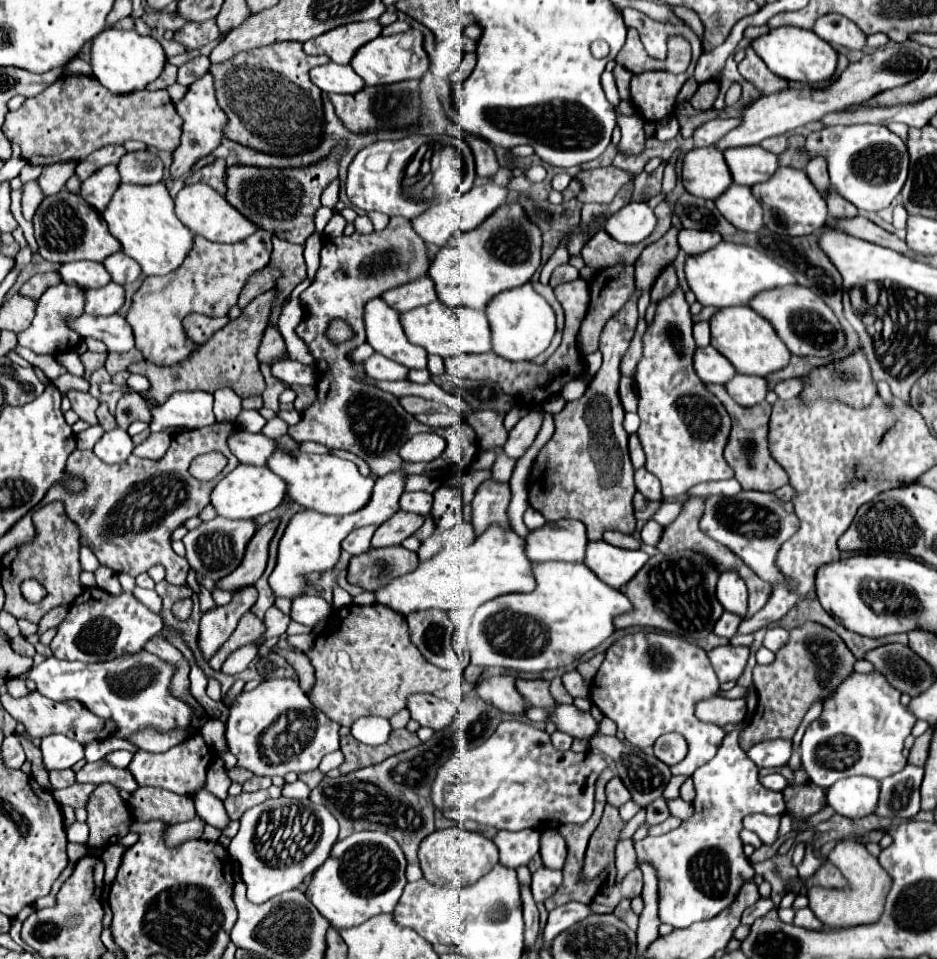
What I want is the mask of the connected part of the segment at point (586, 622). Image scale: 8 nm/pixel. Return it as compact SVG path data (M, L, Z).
M543 561L543 563L533 563L531 569L537 581L531 593L511 593L511 595L495 597L483 603L473 615L467 633L467 645L469 645L473 665L497 665L505 669L531 671L531 673L567 667L579 657L583 657L587 651L601 645L615 631L613 617L633 609L631 601L619 589L605 585L583 563Z

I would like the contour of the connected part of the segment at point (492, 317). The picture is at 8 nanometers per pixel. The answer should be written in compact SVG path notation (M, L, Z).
M531 283L519 289L507 289L507 293L499 293L495 301L485 305L485 313L491 325L493 351L509 361L535 359L549 347L555 335L555 311L537 291L533 291Z

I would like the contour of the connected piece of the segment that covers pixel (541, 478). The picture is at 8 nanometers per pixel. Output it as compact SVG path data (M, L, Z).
M671 227L659 241L651 243L641 257L635 263L635 293L631 297L631 301L627 301L627 305L623 305L623 309L619 309L619 313L615 313L615 317L611 317L607 321L607 325L603 327L601 333L601 345L599 351L603 353L603 365L597 371L597 375L591 379L587 393L577 399L577 401L569 401L561 413L553 415L555 419L555 433L553 437L543 445L543 449L539 451L539 455L533 461L531 467L531 475L527 481L527 491L529 491L529 505L533 509L537 509L547 521L559 521L559 519L577 519L587 527L587 537L591 541L599 541L601 535L609 529L609 531L621 531L621 533L633 533L637 527L635 515L633 515L633 495L635 495L635 483L633 483L633 465L629 459L629 451L627 451L627 433L623 429L623 407L619 401L619 379L621 379L621 371L619 371L619 363L633 339L635 327L637 327L637 299L643 291L651 291L651 285L655 283L655 277L659 277L659 269L663 269L663 265L671 265L679 245L677 245L677 233L679 229Z

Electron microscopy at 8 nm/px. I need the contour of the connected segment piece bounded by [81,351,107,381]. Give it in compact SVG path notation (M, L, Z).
M91 351L83 353L83 355L81 355L81 361L83 361L83 365L85 365L85 375L83 375L83 377L89 381L91 373L93 373L95 369L99 369L99 367L105 365L105 359L107 359L107 353L91 353Z

